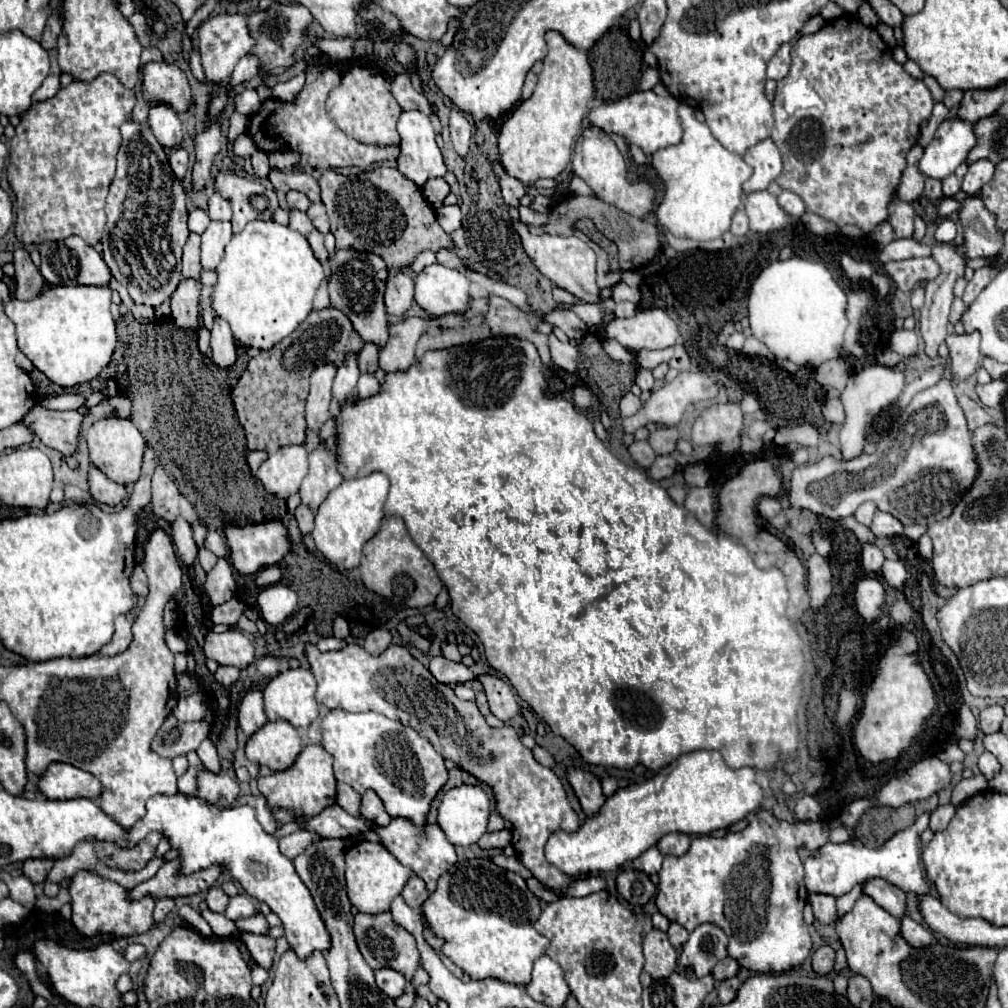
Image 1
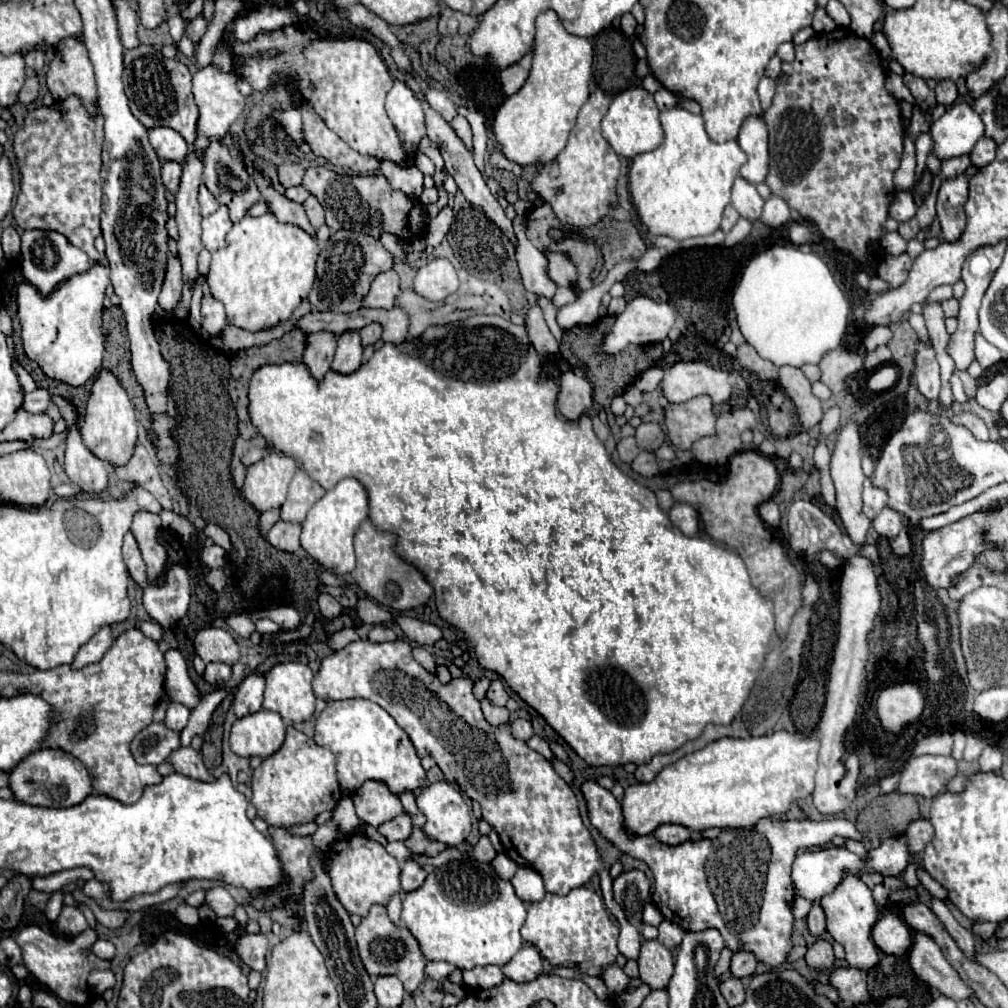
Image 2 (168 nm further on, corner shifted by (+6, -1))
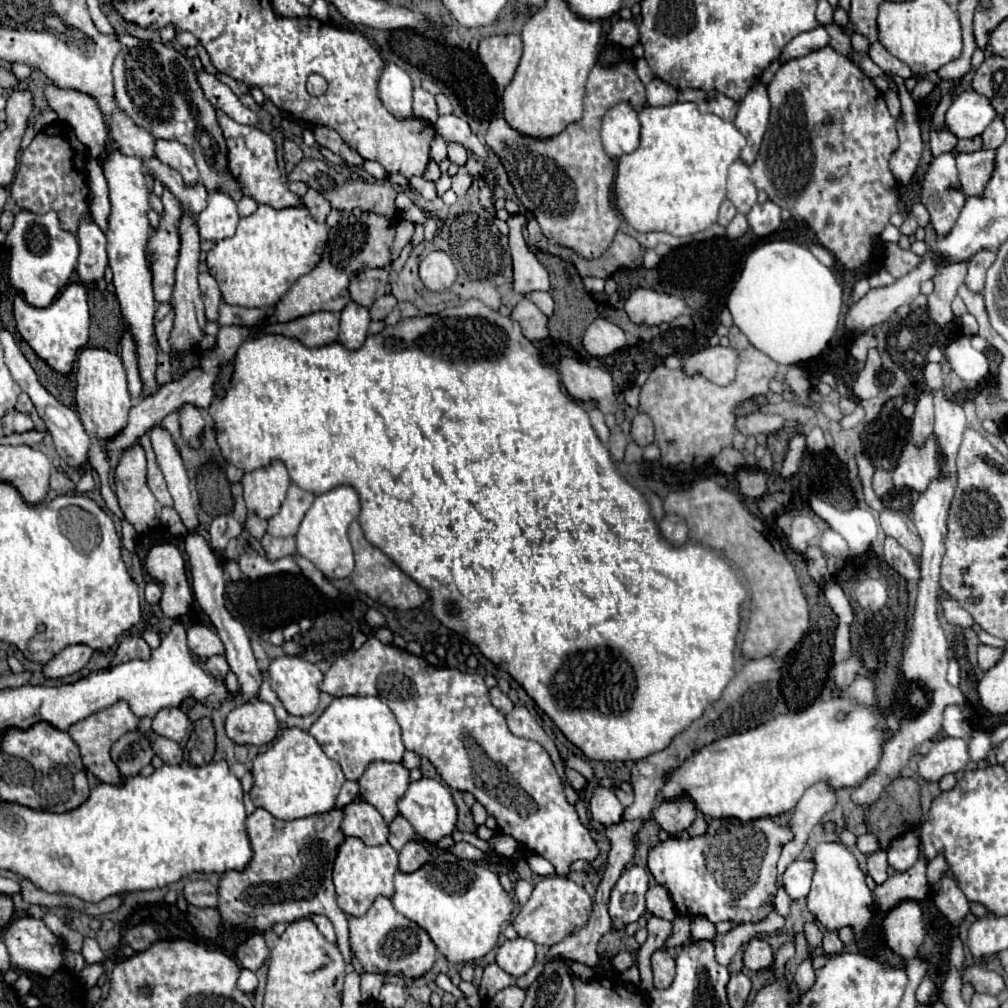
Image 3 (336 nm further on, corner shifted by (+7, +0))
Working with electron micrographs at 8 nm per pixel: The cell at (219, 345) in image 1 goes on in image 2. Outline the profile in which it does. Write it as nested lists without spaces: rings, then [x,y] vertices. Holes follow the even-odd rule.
[[[207,296],[201,302],[201,316],[203,316],[203,328],[215,336],[219,334],[225,326],[227,326],[227,316],[225,316],[225,308],[223,304],[219,304],[219,300]]]

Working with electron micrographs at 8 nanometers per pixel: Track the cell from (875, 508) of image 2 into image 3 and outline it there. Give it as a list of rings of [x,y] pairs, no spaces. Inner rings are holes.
[[[876,471],[874,473],[874,479],[872,479],[872,483],[874,483],[874,491],[876,491],[876,495],[882,499],[884,495],[888,495],[890,491],[892,491],[892,475],[888,473],[888,471]]]

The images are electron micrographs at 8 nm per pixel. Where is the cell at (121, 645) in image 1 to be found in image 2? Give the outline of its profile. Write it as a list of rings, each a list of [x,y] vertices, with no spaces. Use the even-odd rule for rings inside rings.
[[[103,626],[75,656],[71,668],[83,668],[87,664],[97,664],[105,652],[111,648],[113,644],[113,632],[111,632],[111,626]]]

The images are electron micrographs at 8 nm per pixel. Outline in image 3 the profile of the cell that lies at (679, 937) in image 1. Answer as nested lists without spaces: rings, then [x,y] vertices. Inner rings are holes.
[[[652,915],[646,923],[646,929],[648,929],[648,939],[646,943],[638,949],[636,953],[636,961],[638,961],[638,971],[640,971],[640,977],[642,977],[642,983],[640,983],[640,989],[644,993],[650,993],[654,989],[652,985],[652,969],[650,969],[650,957],[656,949],[662,949],[664,941],[670,937],[672,933],[672,923],[662,919],[662,917],[656,917]]]

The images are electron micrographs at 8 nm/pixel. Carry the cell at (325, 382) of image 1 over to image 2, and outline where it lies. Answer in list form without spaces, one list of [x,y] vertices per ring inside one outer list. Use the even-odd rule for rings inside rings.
[[[317,332],[309,334],[311,340],[307,340],[307,352],[303,356],[303,364],[311,372],[311,376],[321,382],[323,376],[331,370],[331,362],[335,356],[337,336],[331,332]]]

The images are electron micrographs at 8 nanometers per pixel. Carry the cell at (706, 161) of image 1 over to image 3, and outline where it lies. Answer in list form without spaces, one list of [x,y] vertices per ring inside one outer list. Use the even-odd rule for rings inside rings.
[[[674,103],[668,107],[650,107],[646,105],[640,113],[640,145],[636,151],[622,155],[618,159],[618,167],[616,167],[616,179],[614,179],[614,205],[616,209],[622,213],[622,217],[626,219],[626,223],[630,227],[634,227],[640,233],[646,231],[664,231],[670,235],[698,235],[702,231],[708,231],[710,227],[717,225],[718,207],[720,203],[726,199],[726,175],[728,175],[728,167],[730,163],[734,163],[734,159],[740,157],[742,147],[746,145],[746,137],[734,127],[734,123],[726,123],[724,119],[718,119],[718,115],[710,115],[710,113],[700,113],[696,103]]]

